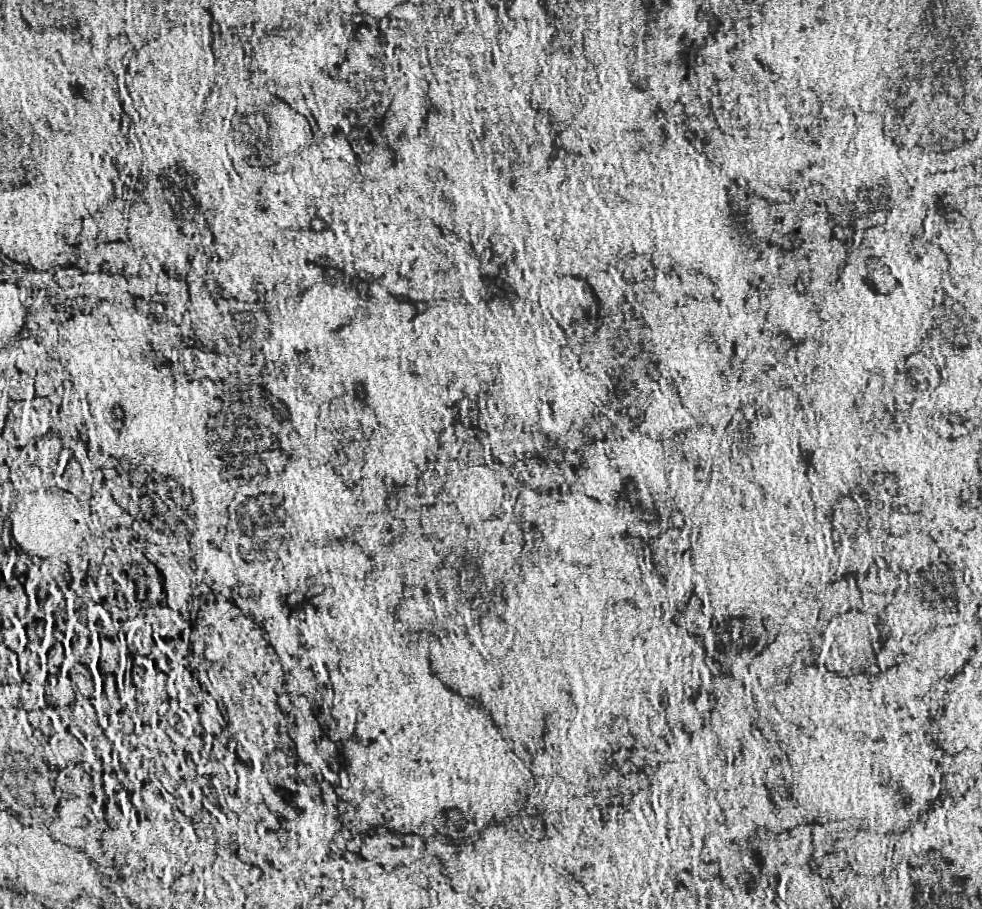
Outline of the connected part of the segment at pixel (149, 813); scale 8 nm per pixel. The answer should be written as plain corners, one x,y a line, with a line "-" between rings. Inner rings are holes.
146,784
144,788
136,790
130,798
138,814
152,822
164,822
174,812
174,798
164,790
154,788
152,784

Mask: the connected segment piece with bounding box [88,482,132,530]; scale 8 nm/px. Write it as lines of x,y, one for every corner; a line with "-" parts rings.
106,482
98,486
96,494
90,500
88,510
96,530
116,530
116,528
128,528
132,524
132,518
114,502

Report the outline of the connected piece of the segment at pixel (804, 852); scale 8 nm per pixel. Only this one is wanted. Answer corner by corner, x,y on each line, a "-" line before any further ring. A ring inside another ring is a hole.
808,824
778,834
778,848
790,866
806,866
812,860
812,834

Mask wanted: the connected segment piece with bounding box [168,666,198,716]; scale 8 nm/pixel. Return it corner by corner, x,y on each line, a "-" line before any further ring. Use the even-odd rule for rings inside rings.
176,666
168,676
170,676
170,680
174,682
174,686
178,690
178,702
180,702
180,706
188,714
194,716
196,714
196,704
198,704
198,700
196,700
198,686
194,682
194,676
186,668
182,668
182,666

